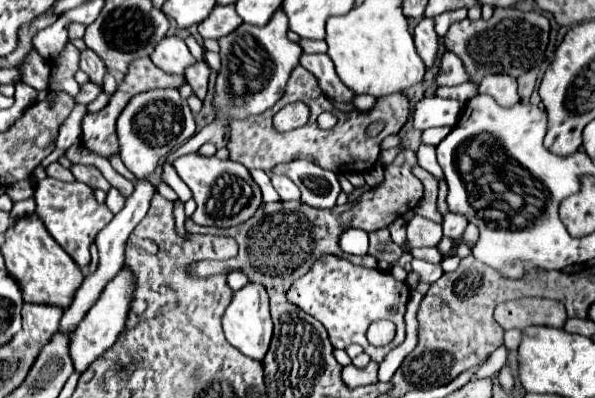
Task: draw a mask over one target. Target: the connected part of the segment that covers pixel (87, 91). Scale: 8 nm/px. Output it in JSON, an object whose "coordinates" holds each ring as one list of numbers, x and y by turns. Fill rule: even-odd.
{"coordinates":[[88,81,86,85,82,85,82,91,80,91,80,95,76,97,76,103,88,105,88,103,90,103,90,101,94,101,100,93,102,93,102,87,100,87,100,85,96,85,94,81]]}

